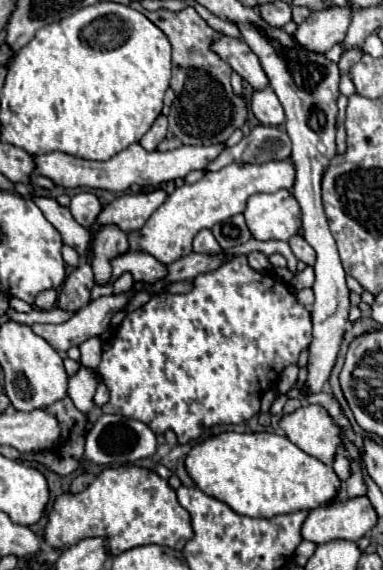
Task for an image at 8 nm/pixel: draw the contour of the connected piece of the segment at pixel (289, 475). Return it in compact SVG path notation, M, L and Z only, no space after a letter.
M222 433L192 447L186 457L186 469L194 483L210 497L216 497L230 505L236 513L248 517L276 517L282 513L296 513L302 509L316 509L334 503L342 481L334 473L332 465L318 461L316 457L298 449L288 437L276 433Z

